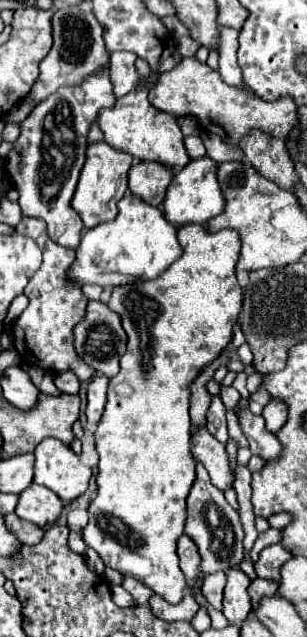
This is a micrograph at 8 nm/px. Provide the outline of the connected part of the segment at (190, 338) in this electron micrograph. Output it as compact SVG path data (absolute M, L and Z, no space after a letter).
M179 227L177 229L179 235L179 243L181 243L181 257L163 273L159 275L159 279L151 279L151 281L135 281L131 283L131 287L117 287L113 289L109 307L121 315L123 321L123 329L129 337L127 341L127 351L121 357L121 369L119 373L109 381L109 391L107 391L107 405L103 411L103 417L97 425L95 431L95 447L99 453L99 475L97 475L97 497L91 501L89 505L89 523L81 529L83 541L87 543L87 547L91 547L93 551L99 553L99 557L103 559L105 567L111 567L115 571L121 571L121 575L131 575L135 579L139 579L143 585L147 585L153 593L161 595L167 603L179 603L185 595L185 575L179 569L179 559L175 555L175 543L177 539L183 535L185 529L185 519L187 519L187 495L189 489L195 481L195 459L191 455L191 439L189 439L189 429L191 429L191 419L189 419L189 395L191 395L191 383L195 381L195 377L203 371L205 365L209 365L211 361L215 361L221 351L231 343L233 337L233 325L237 323L237 317L241 313L241 301L243 301L243 291L241 285L237 283L235 277L235 265L239 259L239 251L241 251L241 237L235 229L223 229L219 233L209 233L203 227Z

